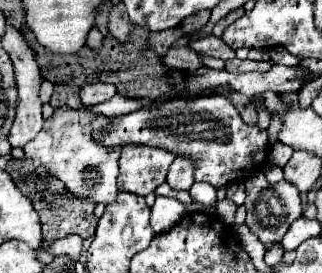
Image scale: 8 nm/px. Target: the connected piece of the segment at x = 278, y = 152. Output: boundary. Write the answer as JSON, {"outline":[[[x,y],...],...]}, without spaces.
{"outline":[[[277,141],[277,143],[271,147],[271,153],[269,153],[269,155],[271,155],[271,159],[273,159],[273,163],[275,163],[277,167],[285,167],[287,161],[291,159],[291,155],[293,155],[293,149]]]}

